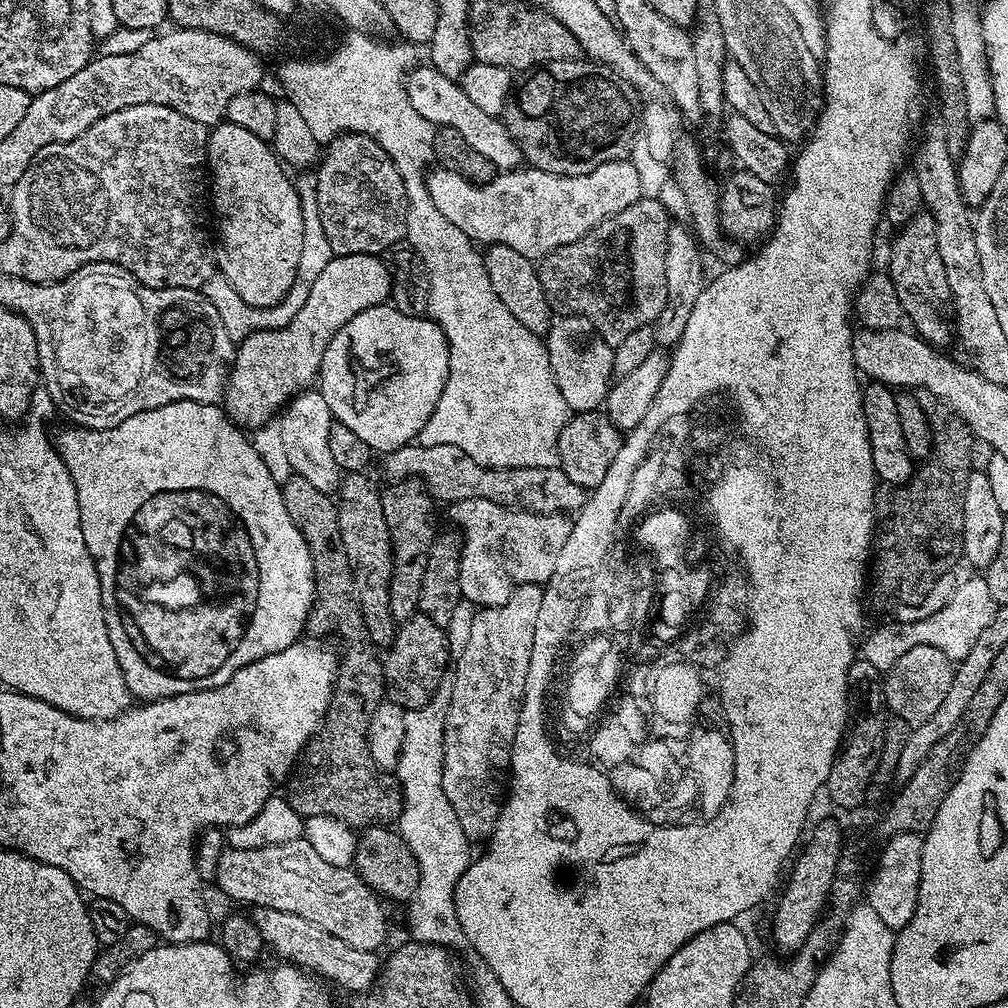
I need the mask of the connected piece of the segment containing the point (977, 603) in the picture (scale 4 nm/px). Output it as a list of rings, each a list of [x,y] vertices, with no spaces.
[[[985,577],[972,578],[968,584],[957,587],[954,600],[946,603],[940,610],[930,617],[914,622],[887,622],[872,631],[863,640],[860,652],[862,658],[874,664],[881,672],[889,671],[896,664],[898,658],[916,646],[933,646],[944,652],[952,662],[958,662],[970,652],[978,636],[986,630],[986,626],[993,621],[998,605],[990,596]]]

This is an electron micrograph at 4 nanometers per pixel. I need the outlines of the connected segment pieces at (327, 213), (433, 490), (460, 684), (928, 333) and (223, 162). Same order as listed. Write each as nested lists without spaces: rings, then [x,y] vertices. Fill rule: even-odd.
[[[344,130],[333,135],[327,144],[319,157],[314,175],[318,194],[318,214],[322,218],[322,230],[326,230],[330,250],[337,256],[346,254],[374,256],[387,253],[390,246],[405,239],[408,231],[408,195],[402,174],[398,174],[398,166],[392,161],[390,154],[382,150],[379,142],[373,136],[367,136],[365,132]]]
[[[413,442],[393,452],[383,453],[380,468],[385,481],[418,480],[428,489],[433,501],[444,500],[445,505],[455,500],[482,498],[503,508],[519,508],[522,512],[534,514],[575,514],[586,499],[586,489],[578,482],[566,478],[561,468],[488,468],[474,462],[458,446],[422,446]]]
[[[538,584],[518,586],[510,594],[510,598],[506,598],[506,602],[502,602],[502,606],[480,608],[474,618],[474,623],[470,626],[470,638],[466,642],[466,650],[462,650],[462,654],[455,657],[454,667],[451,669],[454,674],[454,694],[450,694],[450,710],[446,710],[444,761],[442,762],[442,790],[446,794],[450,806],[454,806],[454,815],[458,817],[458,822],[462,825],[462,834],[466,834],[466,838],[470,842],[477,842],[476,840],[480,840],[480,842],[487,841],[488,837],[492,835],[494,826],[498,822],[500,809],[506,799],[506,785],[509,783],[510,769],[512,767],[512,743],[514,742],[514,734],[518,730],[520,707],[524,701],[526,678],[530,670],[530,654],[534,650],[534,626],[538,623],[538,614],[542,610],[543,593],[543,587]]]
[[[927,214],[915,216],[909,224],[903,225],[900,232],[892,240],[892,245],[888,248],[888,265],[886,271],[888,277],[894,282],[894,290],[898,290],[898,302],[900,303],[901,313],[906,317],[916,335],[931,344],[937,350],[944,350],[948,343],[953,343],[954,328],[944,317],[944,308],[950,304],[950,286],[946,286],[946,269],[942,267],[942,257],[938,255],[938,234],[934,232],[934,218]]]
[[[227,122],[215,125],[208,133],[208,162],[206,168],[210,173],[210,212],[214,217],[214,240],[216,243],[214,255],[219,275],[228,279],[230,286],[234,286],[234,290],[238,290],[238,294],[247,304],[253,304],[255,308],[270,308],[273,304],[277,304],[279,300],[284,299],[285,294],[288,293],[294,282],[296,271],[300,265],[300,255],[304,245],[304,215],[300,205],[300,196],[296,192],[296,185],[290,179],[290,176],[288,180],[287,174],[284,173],[286,171],[285,165],[280,157],[276,155],[269,141],[258,138],[258,134],[250,134],[250,130],[242,130],[242,126]]]

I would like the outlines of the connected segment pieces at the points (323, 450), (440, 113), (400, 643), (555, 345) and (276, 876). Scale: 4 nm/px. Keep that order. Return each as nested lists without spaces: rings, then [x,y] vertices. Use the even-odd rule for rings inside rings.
[[[309,390],[293,396],[278,416],[282,443],[286,445],[293,473],[306,478],[306,482],[311,482],[317,490],[329,494],[339,489],[342,479],[338,462],[334,462],[330,451],[330,426],[333,422],[330,406],[326,406],[326,398],[319,390]]]
[[[425,66],[416,68],[407,73],[406,87],[410,104],[422,118],[426,118],[430,123],[450,130],[458,130],[462,138],[466,138],[466,143],[478,154],[483,154],[485,158],[490,158],[490,162],[497,170],[511,170],[519,168],[522,164],[522,157],[514,138],[506,130],[503,119],[499,116],[491,116],[474,106],[474,101],[466,95],[466,90],[461,88],[457,81],[451,80],[446,74],[442,74],[437,68]]]
[[[422,614],[411,616],[396,628],[396,637],[394,637],[391,644],[387,645],[386,652],[388,652],[388,656],[385,655],[383,661],[384,691],[387,699],[393,700],[398,707],[405,710],[426,706],[426,702],[430,702],[430,698],[434,698],[444,673],[449,671],[450,668],[448,634],[445,625],[436,624]]]
[[[557,315],[549,326],[546,343],[550,370],[554,370],[554,382],[558,382],[562,398],[566,398],[569,413],[597,411],[614,383],[613,345],[607,344],[586,318],[561,315]]]
[[[303,838],[281,844],[267,844],[261,848],[225,847],[216,860],[214,884],[230,899],[241,900],[242,903],[248,904],[247,906],[286,910],[286,914],[299,914],[302,918],[310,918],[310,922],[318,922],[322,930],[330,930],[330,934],[334,934],[357,950],[376,952],[380,950],[388,936],[388,920],[384,917],[385,905],[381,897],[366,887],[352,868],[330,866],[330,862],[325,862],[315,852],[314,846],[307,844]]]

